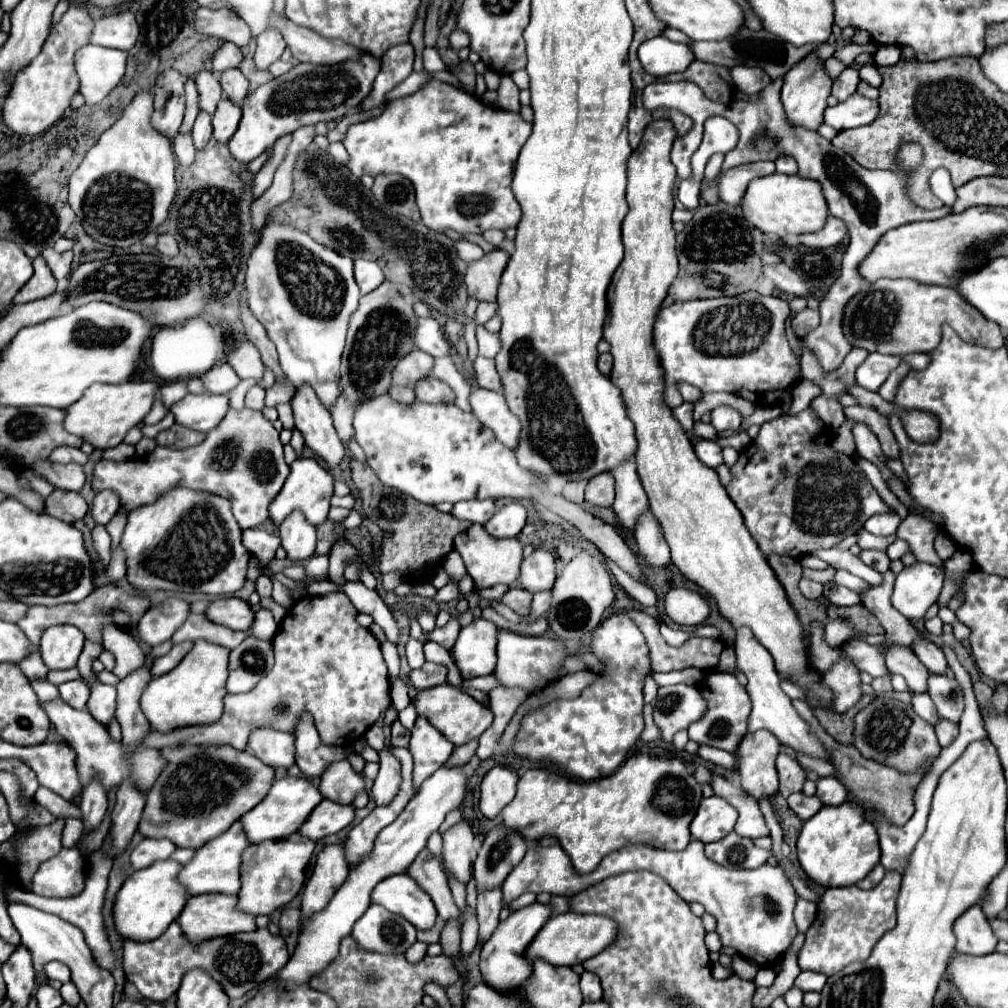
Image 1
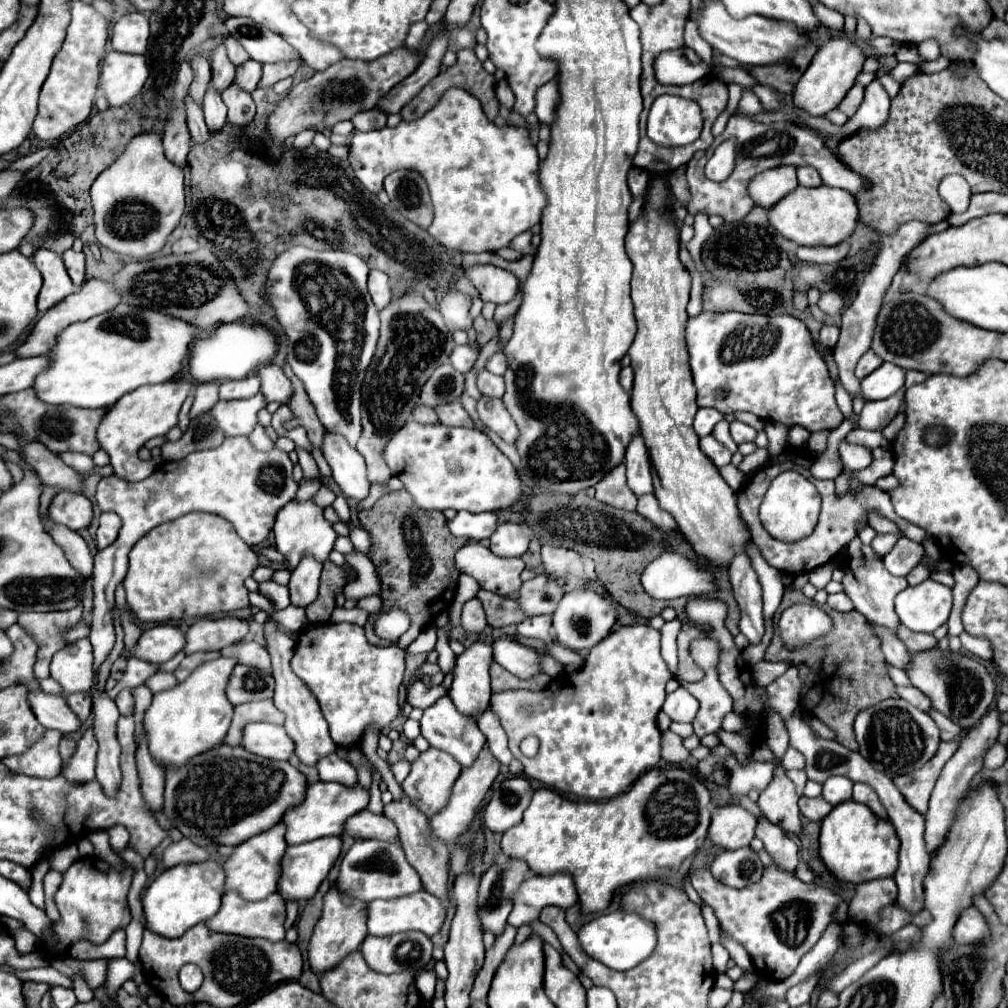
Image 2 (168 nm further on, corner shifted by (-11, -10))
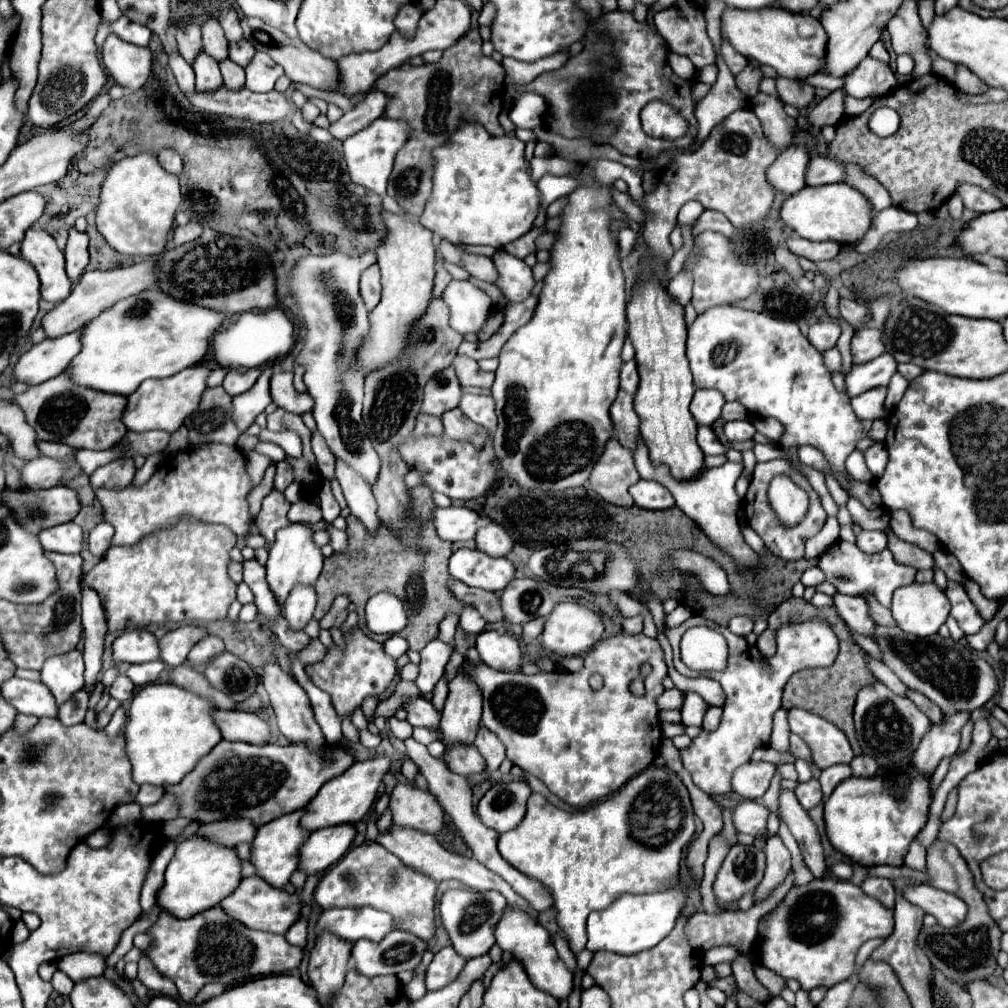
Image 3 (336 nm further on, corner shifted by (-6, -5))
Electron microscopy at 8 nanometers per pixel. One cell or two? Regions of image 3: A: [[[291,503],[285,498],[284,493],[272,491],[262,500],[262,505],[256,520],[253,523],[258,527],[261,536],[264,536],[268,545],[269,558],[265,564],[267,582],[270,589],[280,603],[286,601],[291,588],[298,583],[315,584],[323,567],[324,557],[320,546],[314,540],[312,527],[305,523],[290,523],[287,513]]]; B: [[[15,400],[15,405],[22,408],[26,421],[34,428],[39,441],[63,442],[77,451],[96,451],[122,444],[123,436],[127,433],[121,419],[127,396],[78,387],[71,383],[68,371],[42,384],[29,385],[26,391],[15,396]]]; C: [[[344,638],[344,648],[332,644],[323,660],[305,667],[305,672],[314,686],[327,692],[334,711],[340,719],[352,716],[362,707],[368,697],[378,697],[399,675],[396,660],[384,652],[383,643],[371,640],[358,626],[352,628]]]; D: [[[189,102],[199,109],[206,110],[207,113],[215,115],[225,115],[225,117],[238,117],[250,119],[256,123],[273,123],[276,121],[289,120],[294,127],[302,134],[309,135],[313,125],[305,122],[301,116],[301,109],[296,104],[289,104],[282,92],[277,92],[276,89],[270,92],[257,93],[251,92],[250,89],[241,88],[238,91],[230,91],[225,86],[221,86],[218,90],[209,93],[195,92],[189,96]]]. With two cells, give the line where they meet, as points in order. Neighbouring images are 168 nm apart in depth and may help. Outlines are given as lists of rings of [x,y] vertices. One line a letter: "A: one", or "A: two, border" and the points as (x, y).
A: two, border (290, 523), (275, 532), (274, 539), (268, 546)
B: one
C: one
D: one

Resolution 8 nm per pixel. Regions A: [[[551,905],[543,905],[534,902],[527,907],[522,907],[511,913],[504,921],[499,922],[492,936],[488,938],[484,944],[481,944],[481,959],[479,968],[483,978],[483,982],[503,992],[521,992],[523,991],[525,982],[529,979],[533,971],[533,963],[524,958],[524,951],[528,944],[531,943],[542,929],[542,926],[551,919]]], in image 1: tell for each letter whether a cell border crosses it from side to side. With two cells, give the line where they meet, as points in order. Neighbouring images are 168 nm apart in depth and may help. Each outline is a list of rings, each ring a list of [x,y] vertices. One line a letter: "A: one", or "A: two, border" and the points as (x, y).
A: one

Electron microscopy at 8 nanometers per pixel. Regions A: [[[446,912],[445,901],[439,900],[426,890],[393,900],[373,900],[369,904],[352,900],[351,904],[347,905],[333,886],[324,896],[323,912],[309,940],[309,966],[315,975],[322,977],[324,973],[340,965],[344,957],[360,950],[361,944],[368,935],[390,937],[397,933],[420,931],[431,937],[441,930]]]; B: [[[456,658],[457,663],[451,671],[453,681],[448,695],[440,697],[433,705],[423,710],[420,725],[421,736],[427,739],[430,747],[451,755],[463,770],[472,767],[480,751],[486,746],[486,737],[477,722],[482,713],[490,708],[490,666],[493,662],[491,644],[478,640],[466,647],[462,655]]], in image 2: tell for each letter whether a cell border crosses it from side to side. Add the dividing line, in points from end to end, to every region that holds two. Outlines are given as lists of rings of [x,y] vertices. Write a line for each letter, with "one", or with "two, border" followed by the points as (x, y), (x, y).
A: two, border (366, 904), (363, 913), (368, 934)
B: two, border (448, 695), (455, 708), (462, 715), (469, 716), (476, 722)

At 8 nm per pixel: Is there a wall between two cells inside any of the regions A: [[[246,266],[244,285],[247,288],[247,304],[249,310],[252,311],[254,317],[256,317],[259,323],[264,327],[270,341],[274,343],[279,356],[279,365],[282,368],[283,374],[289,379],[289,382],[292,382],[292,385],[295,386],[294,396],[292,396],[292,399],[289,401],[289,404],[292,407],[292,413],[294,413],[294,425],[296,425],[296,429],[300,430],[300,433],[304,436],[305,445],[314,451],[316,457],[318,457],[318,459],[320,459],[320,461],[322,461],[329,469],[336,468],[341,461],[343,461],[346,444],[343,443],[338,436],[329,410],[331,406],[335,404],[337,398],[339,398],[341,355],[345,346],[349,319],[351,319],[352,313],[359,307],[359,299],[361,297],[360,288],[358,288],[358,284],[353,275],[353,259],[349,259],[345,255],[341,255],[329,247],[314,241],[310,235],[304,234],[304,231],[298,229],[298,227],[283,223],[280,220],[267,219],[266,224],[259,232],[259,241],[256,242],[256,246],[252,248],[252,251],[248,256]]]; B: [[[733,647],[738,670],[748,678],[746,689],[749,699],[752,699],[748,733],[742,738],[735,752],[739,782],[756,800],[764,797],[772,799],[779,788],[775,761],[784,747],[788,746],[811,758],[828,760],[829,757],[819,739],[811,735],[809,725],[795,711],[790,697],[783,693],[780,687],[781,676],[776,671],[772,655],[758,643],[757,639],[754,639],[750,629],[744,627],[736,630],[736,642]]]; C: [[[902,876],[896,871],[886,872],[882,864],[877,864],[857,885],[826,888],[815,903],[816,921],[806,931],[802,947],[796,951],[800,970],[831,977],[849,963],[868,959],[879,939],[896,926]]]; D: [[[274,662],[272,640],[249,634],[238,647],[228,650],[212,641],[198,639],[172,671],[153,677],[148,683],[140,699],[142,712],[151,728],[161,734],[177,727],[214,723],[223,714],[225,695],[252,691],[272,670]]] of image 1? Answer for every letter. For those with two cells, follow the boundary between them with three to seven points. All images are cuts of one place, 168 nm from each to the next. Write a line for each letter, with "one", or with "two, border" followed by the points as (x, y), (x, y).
A: two, border (295, 387), (305, 382), (329, 409)
B: two, border (748, 732), (766, 729), (776, 738), (782, 748)
C: two, border (886, 872), (869, 889), (863, 889), (856, 885)
D: two, border (229, 650), (228, 676), (225, 683), (225, 688), (228, 692)

